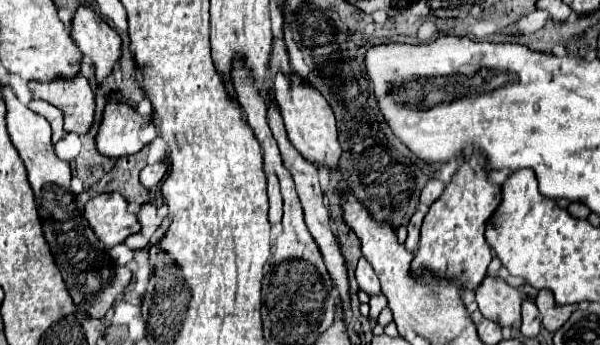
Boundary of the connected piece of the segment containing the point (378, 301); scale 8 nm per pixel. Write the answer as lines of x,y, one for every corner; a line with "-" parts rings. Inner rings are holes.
381,293
377,296
371,296
369,301
369,307
370,307
370,319
377,319
379,316
381,310
387,306
387,299
385,296

